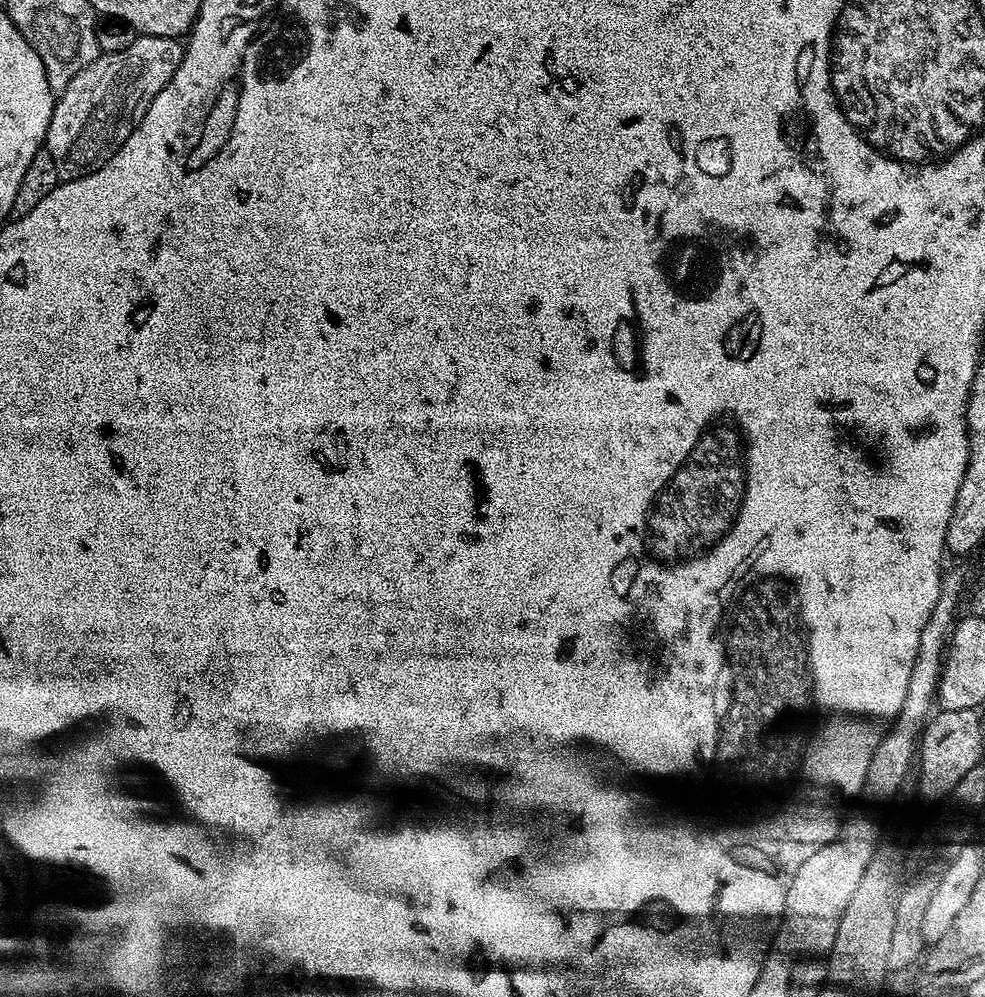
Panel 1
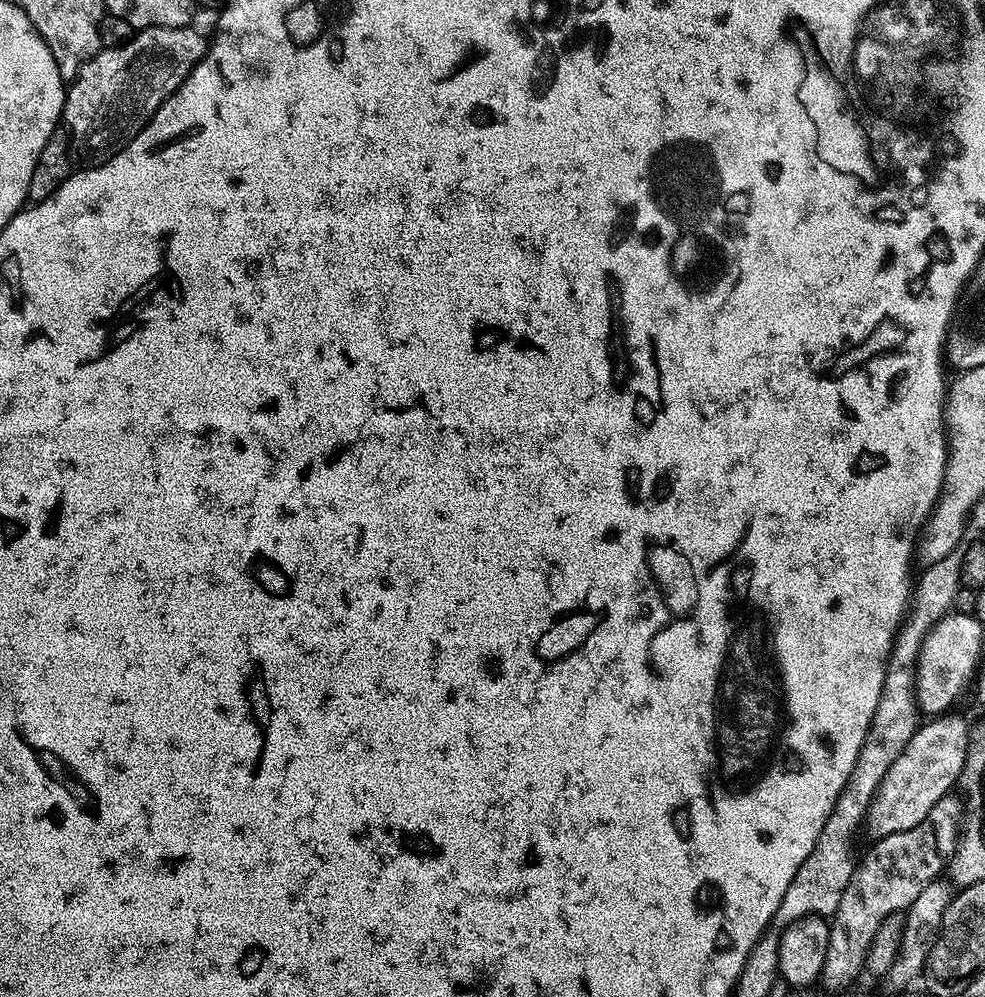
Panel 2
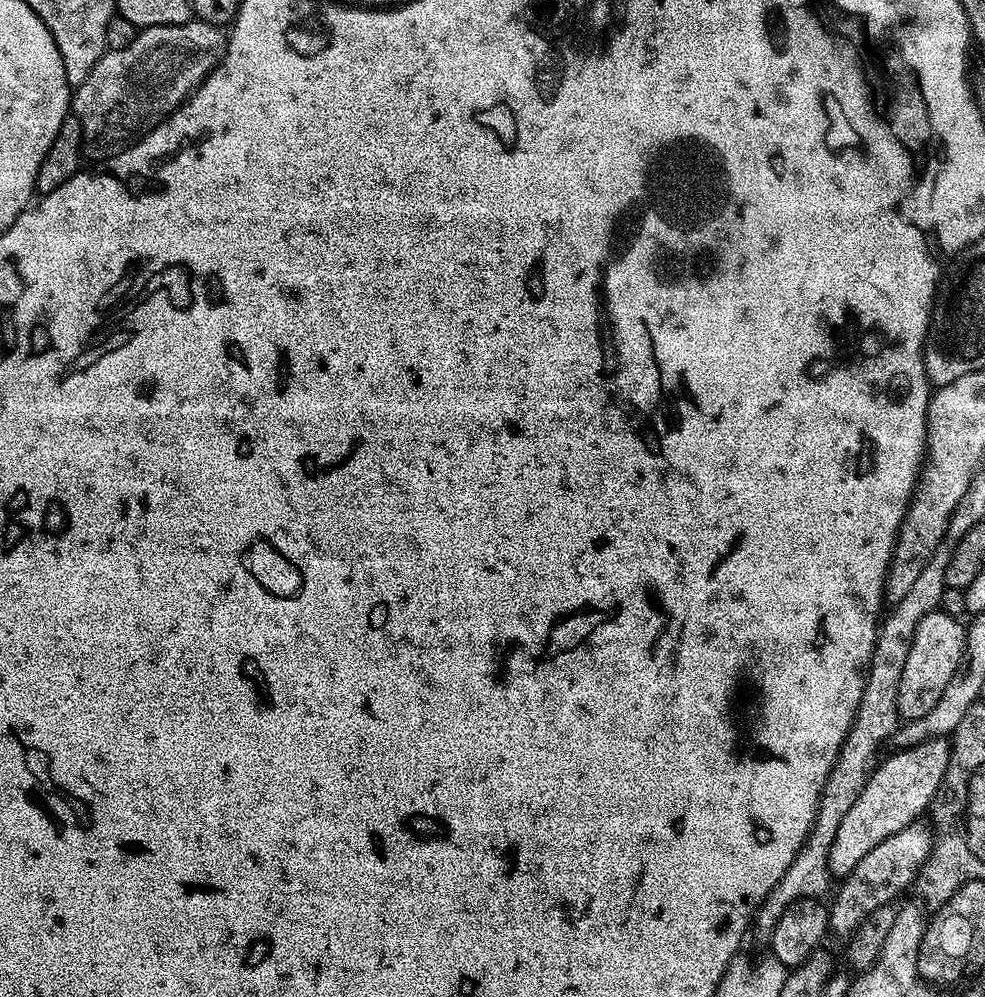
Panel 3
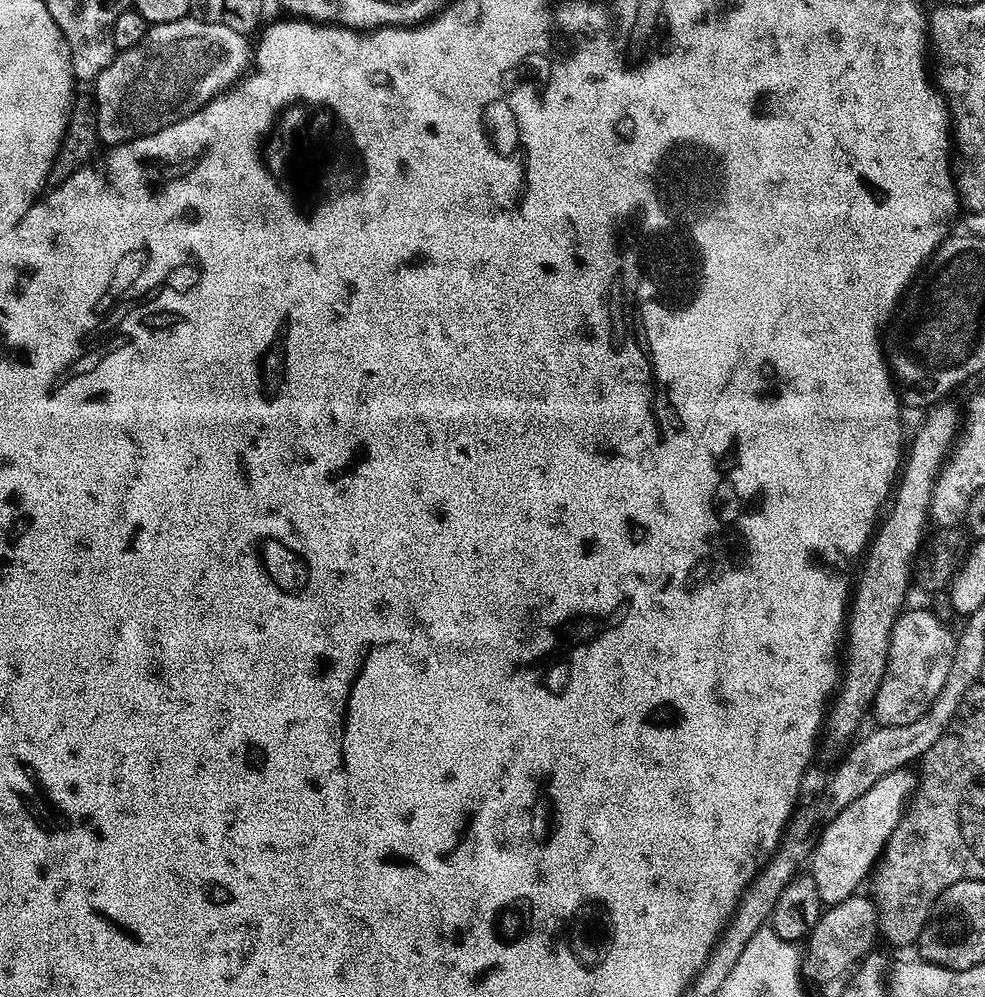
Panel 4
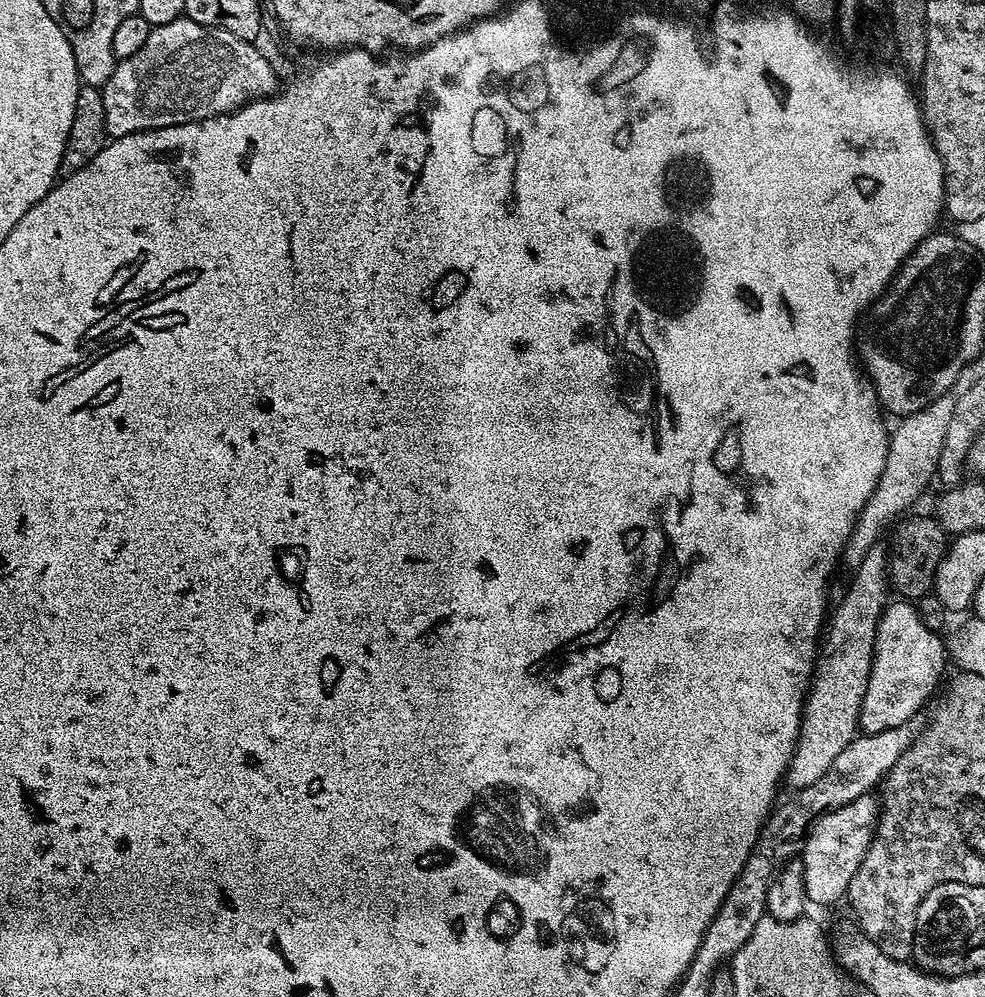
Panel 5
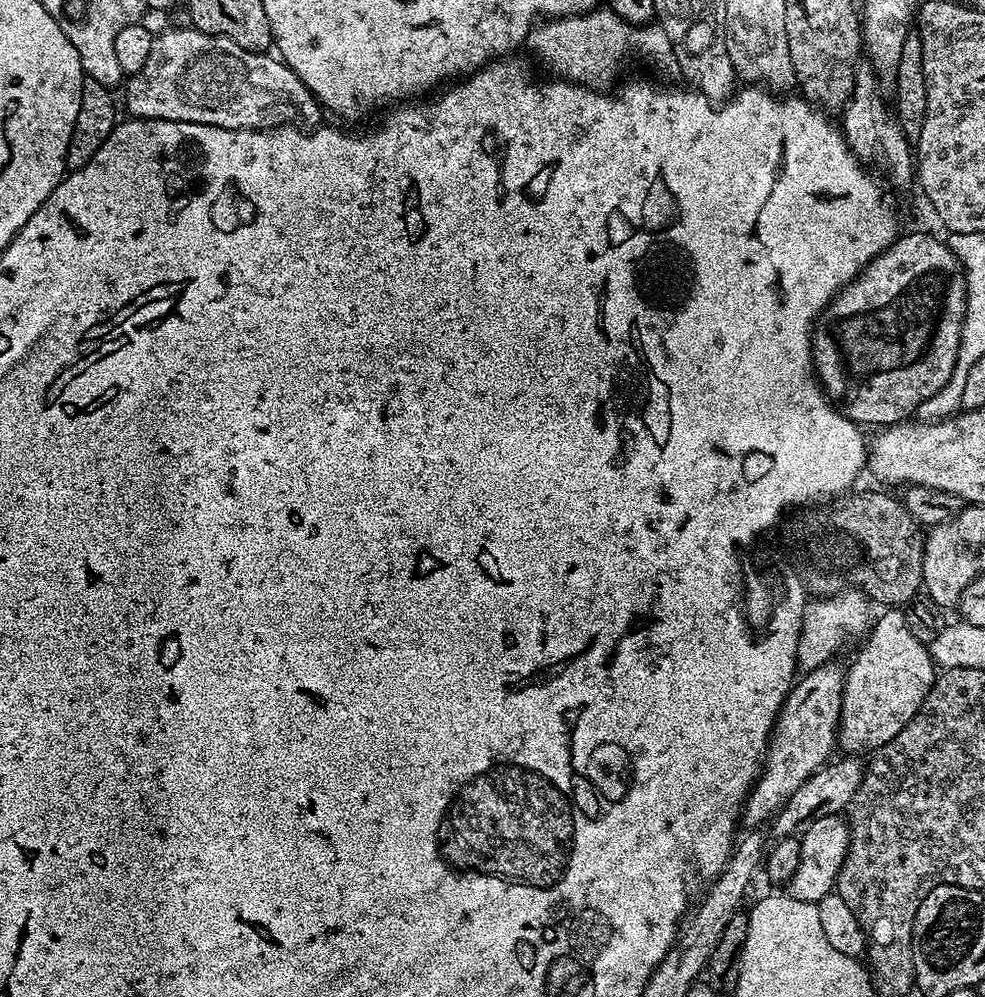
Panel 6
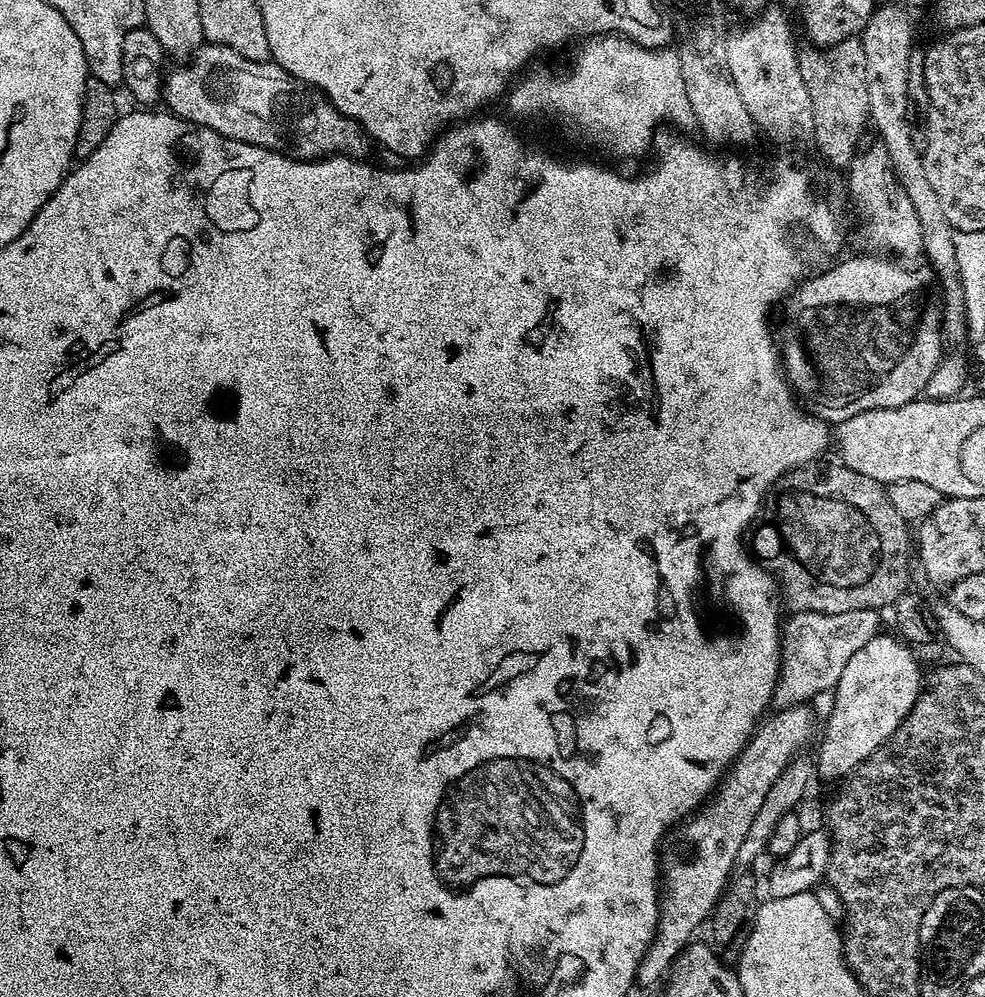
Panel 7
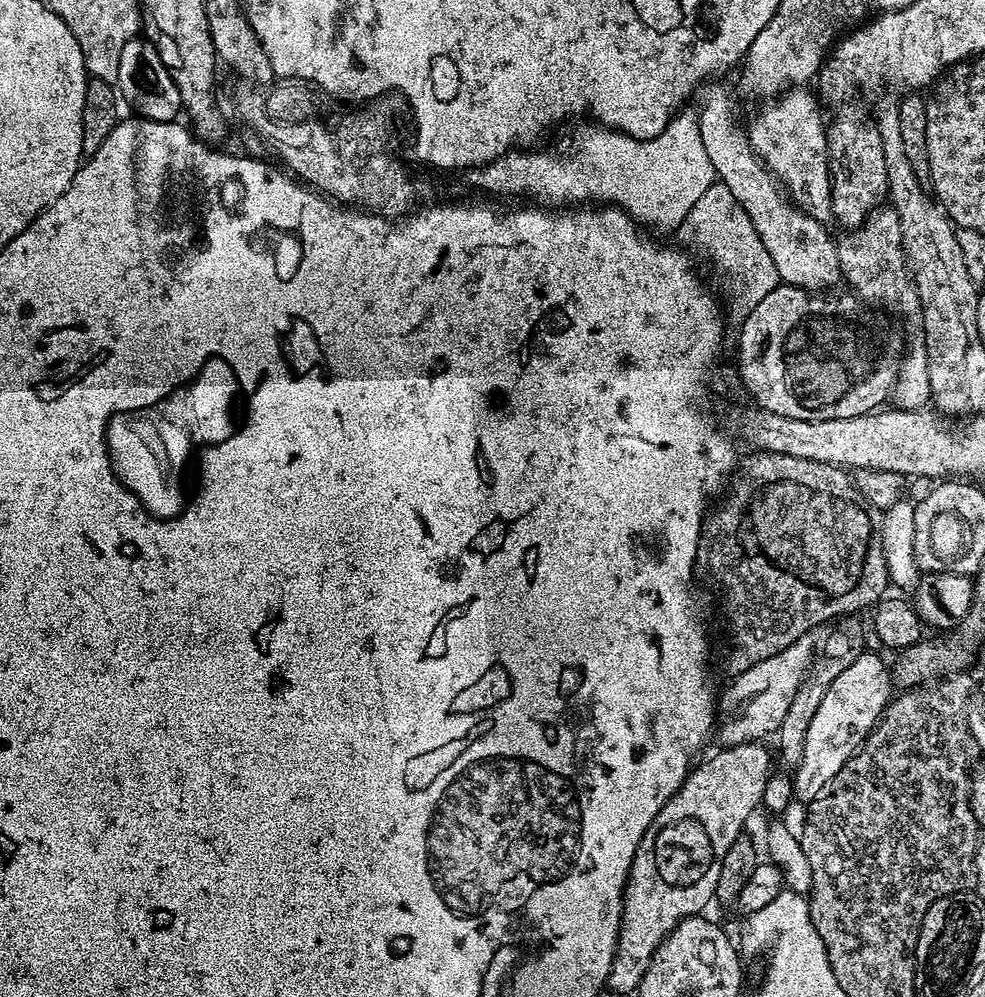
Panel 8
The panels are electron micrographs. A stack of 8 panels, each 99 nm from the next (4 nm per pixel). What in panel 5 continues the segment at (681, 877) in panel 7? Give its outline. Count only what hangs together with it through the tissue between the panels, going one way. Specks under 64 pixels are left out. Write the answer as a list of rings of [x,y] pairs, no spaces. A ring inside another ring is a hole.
[[[872,547],[862,558],[861,564],[851,573],[848,593],[841,598],[836,609],[831,609],[826,635],[818,648],[816,670],[804,698],[800,737],[788,763],[786,784],[787,787],[789,784],[789,789],[805,788],[818,782],[818,778],[834,766],[834,758],[838,758],[838,754],[842,754],[842,750],[846,750],[858,735],[862,698],[866,694],[866,682],[870,682],[878,622],[890,600],[890,556],[881,548]]]

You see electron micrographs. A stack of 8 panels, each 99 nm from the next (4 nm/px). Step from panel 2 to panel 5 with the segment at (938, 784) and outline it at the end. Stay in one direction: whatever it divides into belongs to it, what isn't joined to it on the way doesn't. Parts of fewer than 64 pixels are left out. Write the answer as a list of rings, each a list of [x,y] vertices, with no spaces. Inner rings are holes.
[[[869,794],[854,798],[854,802],[846,806],[825,812],[809,828],[802,849],[805,894],[809,905],[817,904],[820,908],[828,908],[847,897],[850,878],[858,874],[858,866],[862,866],[862,858],[870,846],[872,833],[876,831],[876,822],[880,819],[881,801],[874,797],[875,795]]]

